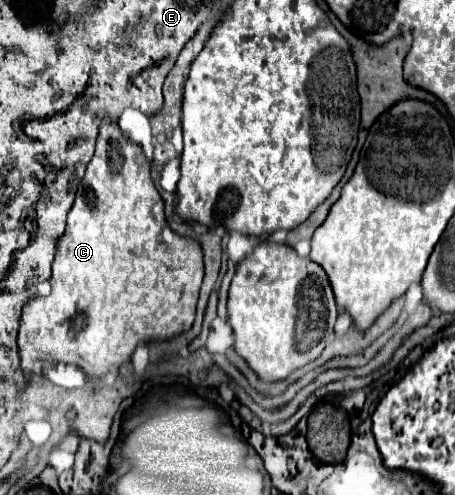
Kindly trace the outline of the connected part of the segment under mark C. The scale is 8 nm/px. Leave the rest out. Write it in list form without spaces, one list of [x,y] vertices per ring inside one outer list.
[[[104,120],[100,126],[100,134],[96,140],[96,152],[92,156],[92,160],[88,162],[86,168],[86,176],[84,180],[78,184],[78,192],[76,192],[76,200],[74,206],[68,212],[68,222],[66,222],[66,232],[64,236],[58,240],[56,246],[56,258],[54,258],[54,266],[52,266],[52,292],[46,298],[34,298],[24,306],[22,312],[22,324],[20,324],[20,334],[18,334],[18,348],[20,348],[20,360],[22,360],[22,372],[26,376],[26,380],[30,380],[32,374],[42,372],[44,364],[74,364],[78,366],[92,382],[100,382],[112,368],[120,368],[122,364],[130,362],[130,356],[134,354],[136,346],[140,342],[158,342],[158,340],[168,340],[174,338],[182,332],[188,332],[192,328],[194,322],[194,314],[196,314],[196,302],[198,302],[198,292],[200,292],[200,284],[202,284],[202,276],[204,276],[204,262],[202,262],[202,250],[200,244],[196,240],[186,240],[184,236],[174,234],[164,218],[164,200],[158,194],[154,182],[152,182],[152,172],[150,172],[150,164],[142,152],[140,146],[130,144],[122,134],[118,124],[114,124],[112,120]]]

